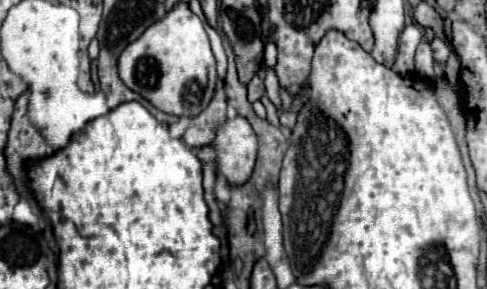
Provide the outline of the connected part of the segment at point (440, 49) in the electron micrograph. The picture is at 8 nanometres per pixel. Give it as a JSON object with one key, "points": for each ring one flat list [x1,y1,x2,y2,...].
{"points":[[434,37,434,41,430,43,430,47,432,47,432,51,434,51,434,59,436,59,440,65,444,65,444,61,446,61,448,55,450,55,448,45,446,45,440,37]]}

